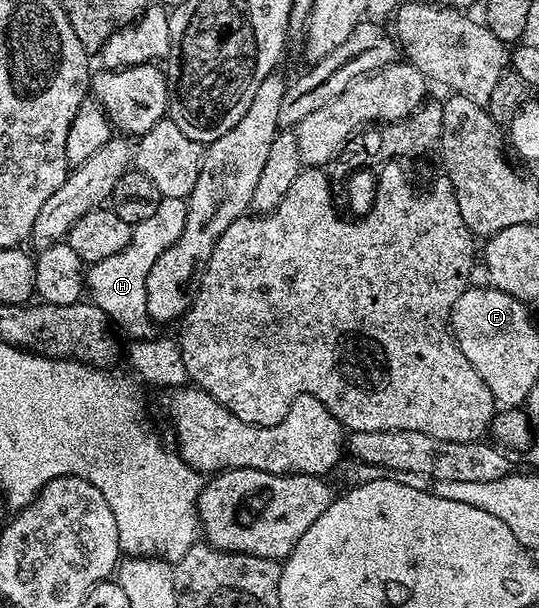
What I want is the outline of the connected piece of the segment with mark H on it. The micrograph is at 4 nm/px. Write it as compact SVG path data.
M162 198L151 217L133 225L133 236L123 250L112 257L103 257L103 261L88 264L85 273L85 289L88 298L99 309L103 309L103 313L107 313L107 317L118 328L121 326L130 335L130 340L158 338L159 331L156 331L158 328L150 325L151 320L147 309L149 274L155 261L159 261L164 251L171 245L175 245L175 241L179 241L187 221L185 204L185 199Z

